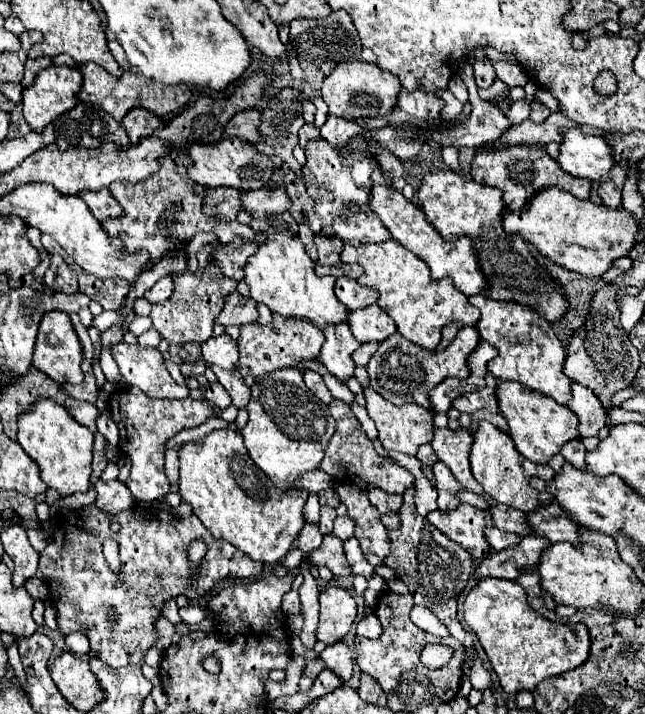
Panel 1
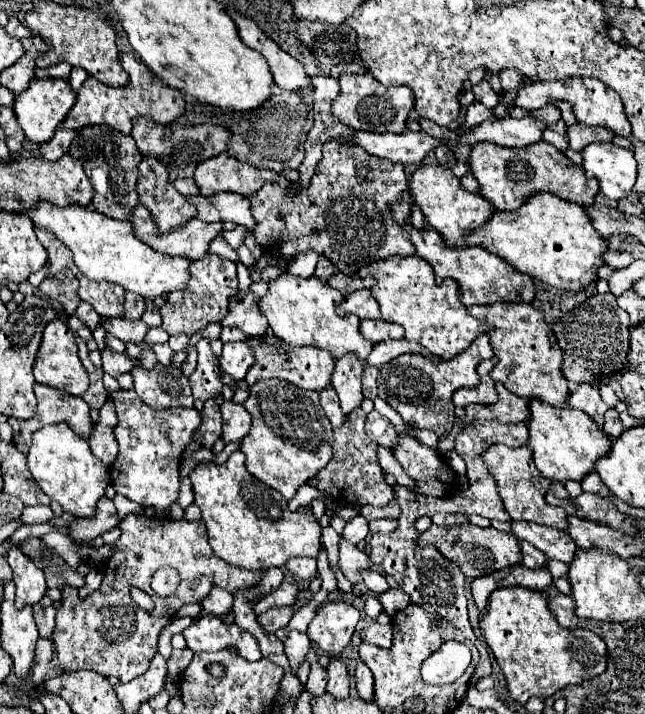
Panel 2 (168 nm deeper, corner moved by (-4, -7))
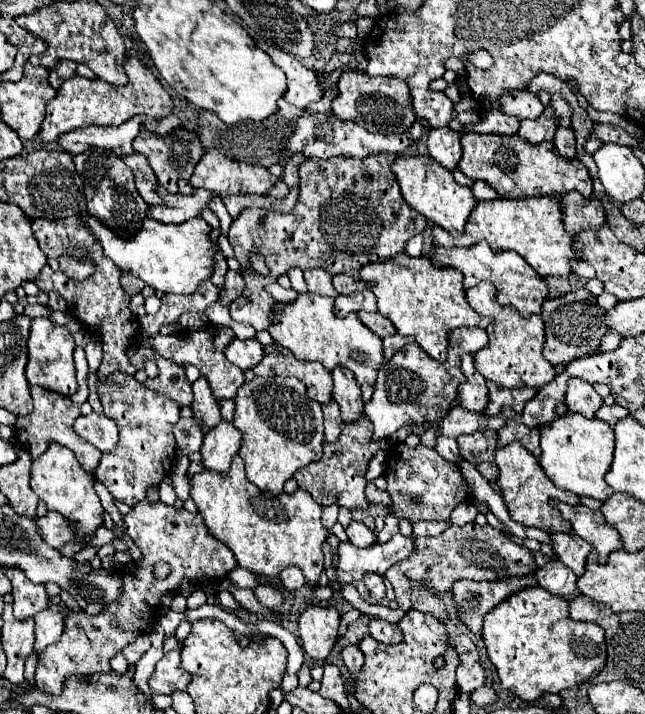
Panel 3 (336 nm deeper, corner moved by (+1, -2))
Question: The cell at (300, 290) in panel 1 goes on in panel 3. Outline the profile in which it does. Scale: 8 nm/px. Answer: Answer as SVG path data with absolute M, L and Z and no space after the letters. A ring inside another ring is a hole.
M298 293L298 297L292 303L278 303L270 315L268 331L274 337L274 341L290 349L296 359L320 361L326 369L342 365L356 375L360 385L374 385L378 369L384 363L382 339L368 331L368 327L358 319L355 312L351 313L351 317L336 317L332 297Z

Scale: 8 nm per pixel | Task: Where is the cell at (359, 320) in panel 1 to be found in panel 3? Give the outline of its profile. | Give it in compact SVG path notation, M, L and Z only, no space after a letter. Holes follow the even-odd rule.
M360 311L358 317L360 317L360 321L362 321L362 323L372 331L372 333L376 333L378 337L386 337L386 335L394 335L394 333L396 333L394 325L392 325L386 317L382 317L380 313Z

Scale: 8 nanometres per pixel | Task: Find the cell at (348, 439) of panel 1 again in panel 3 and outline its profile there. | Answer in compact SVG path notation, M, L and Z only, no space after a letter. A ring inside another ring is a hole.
M360 415L360 419L352 423L344 423L342 433L338 441L324 443L324 455L318 463L310 463L310 467L298 469L294 473L294 479L298 481L300 489L306 489L320 505L340 505L348 509L356 507L370 507L370 501L366 499L366 471L368 461L374 453L386 447L386 441L374 441L374 427L372 421L366 415Z

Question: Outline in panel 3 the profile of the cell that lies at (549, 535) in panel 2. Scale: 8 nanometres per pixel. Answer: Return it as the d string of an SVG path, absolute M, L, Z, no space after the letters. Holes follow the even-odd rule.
M550 533L552 551L558 555L558 561L568 565L576 575L582 575L582 567L586 563L586 555L590 553L590 545L576 533Z

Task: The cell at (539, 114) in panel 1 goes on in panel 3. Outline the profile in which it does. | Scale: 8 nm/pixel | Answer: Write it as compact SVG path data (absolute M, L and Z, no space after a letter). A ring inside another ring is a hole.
M558 127L554 133L554 147L556 151L566 157L566 159L574 159L576 157L576 141L574 141L574 131L566 129L566 127Z

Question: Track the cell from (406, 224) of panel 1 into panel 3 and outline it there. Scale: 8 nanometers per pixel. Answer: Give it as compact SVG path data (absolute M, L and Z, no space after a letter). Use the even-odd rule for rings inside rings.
M480 241L466 249L446 249L442 245L434 245L430 253L430 263L434 267L454 267L464 273L464 287L470 289L480 281L488 281L496 287L496 299L502 307L510 305L514 307L522 317L526 315L540 315L540 307L544 297L548 295L548 287L540 275L534 275L532 267L524 263L522 257L518 257L514 251L492 251L492 247L486 241Z

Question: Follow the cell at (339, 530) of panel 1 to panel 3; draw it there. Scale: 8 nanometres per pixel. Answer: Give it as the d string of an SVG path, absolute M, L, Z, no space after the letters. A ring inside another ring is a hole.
M350 521L350 525L346 527L346 535L356 547L368 547L376 543L376 535L362 521Z

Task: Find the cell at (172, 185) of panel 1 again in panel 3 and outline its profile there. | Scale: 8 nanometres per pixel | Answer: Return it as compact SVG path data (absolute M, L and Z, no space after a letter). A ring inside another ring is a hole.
M132 153L130 157L124 157L124 163L132 169L134 173L134 183L136 183L136 189L138 193L142 195L142 199L148 203L148 205L162 205L162 197L156 193L158 189L158 179L152 171L152 167L148 165L148 161L144 159L144 155L138 155L138 153Z

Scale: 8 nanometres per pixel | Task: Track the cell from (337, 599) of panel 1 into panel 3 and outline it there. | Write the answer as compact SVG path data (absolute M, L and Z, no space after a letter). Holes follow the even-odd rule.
M312 605L308 607L298 621L298 631L304 651L312 659L326 659L330 649L336 645L340 629L340 613L336 607Z

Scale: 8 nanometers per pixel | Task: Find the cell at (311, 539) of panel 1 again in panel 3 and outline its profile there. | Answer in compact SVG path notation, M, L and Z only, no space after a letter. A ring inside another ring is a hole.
M286 567L282 569L282 573L278 575L278 585L282 589L288 589L288 591L294 591L294 589L300 589L304 585L304 573L300 571L300 567Z

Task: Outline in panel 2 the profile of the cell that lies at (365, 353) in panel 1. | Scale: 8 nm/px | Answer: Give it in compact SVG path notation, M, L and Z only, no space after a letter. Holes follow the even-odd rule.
M399 338L399 340L383 340L379 344L375 344L375 348L371 350L371 354L367 356L367 364L369 366L383 366L387 364L389 360L401 356L401 354L407 354L407 352L417 352L417 354L425 354L427 350L421 346L421 344L415 344L415 342L409 342L405 338Z

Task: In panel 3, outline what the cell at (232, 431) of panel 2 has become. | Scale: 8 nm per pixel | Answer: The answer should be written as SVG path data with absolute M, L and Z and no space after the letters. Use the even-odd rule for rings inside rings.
M222 419L204 437L204 445L200 449L204 467L224 473L230 467L230 459L238 453L240 443L242 443L240 429L236 429L232 421Z

